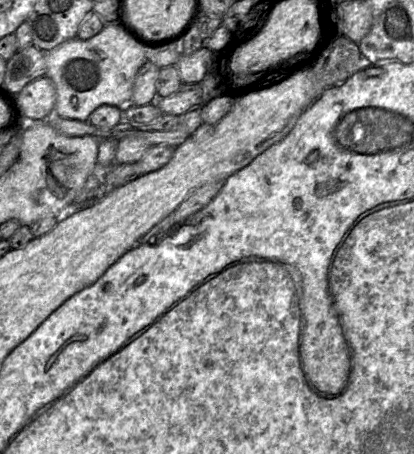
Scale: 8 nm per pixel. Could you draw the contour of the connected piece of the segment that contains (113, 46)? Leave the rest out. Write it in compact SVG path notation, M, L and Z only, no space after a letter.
M113 23L88 40L74 38L46 53L47 73L56 88L54 115L88 121L90 114L101 105L125 107L130 104L135 78L143 63L147 60L147 50L135 42L128 34Z

